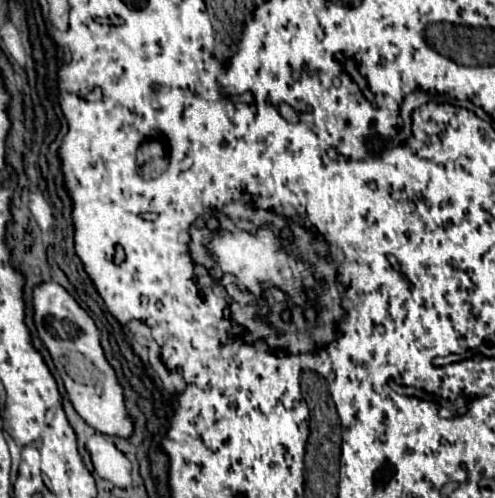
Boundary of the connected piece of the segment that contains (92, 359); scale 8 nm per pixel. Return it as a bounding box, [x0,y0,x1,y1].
[32,280,132,438]

